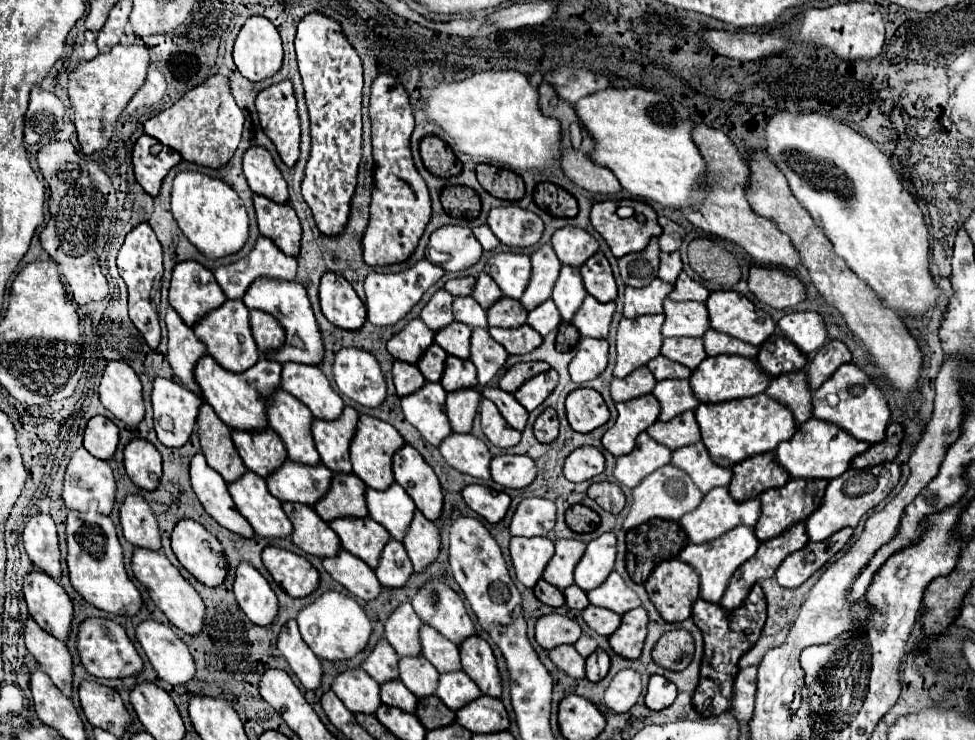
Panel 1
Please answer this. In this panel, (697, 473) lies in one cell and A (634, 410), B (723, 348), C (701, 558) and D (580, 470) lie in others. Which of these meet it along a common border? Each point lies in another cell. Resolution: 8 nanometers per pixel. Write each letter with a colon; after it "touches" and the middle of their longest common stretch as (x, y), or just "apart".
A: apart
B: apart
C: apart
D: apart

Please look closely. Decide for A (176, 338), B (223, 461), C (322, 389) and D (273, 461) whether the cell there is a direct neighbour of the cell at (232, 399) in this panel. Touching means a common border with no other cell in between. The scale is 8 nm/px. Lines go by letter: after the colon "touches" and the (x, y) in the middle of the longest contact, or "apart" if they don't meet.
A: touches (193, 374)
B: touches (218, 415)
C: touches (280, 375)
D: touches (249, 429)

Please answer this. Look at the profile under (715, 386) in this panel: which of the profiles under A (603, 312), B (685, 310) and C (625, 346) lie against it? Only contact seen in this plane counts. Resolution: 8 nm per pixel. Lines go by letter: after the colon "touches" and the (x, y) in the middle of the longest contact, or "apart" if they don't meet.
A: apart
B: apart
C: apart

